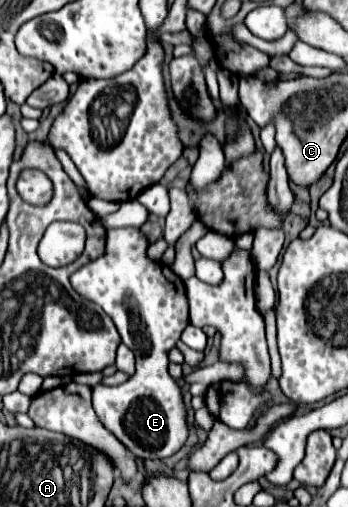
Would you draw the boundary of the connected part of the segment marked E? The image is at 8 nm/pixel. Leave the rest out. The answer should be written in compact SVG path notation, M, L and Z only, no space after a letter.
M118 227L108 229L104 255L94 259L92 263L78 269L72 277L72 289L86 297L92 303L98 303L114 321L122 343L132 349L136 355L136 373L118 387L92 387L92 407L110 433L118 437L118 441L140 459L166 459L174 455L188 439L188 423L186 423L186 405L180 393L180 385L168 373L168 351L178 343L182 331L188 325L188 301L182 279L160 261L148 257L148 237L136 227Z

